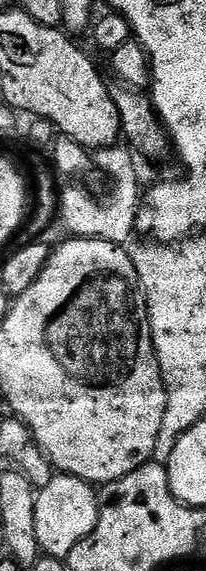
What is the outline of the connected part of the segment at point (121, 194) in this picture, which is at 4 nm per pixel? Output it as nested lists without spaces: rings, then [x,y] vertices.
[[[122,144],[97,151],[94,158],[95,167],[110,176],[114,184],[109,200],[98,202],[86,189],[78,186],[68,188],[66,186],[61,191],[58,218],[61,225],[64,224],[65,228],[70,231],[68,233],[76,238],[99,239],[121,246],[127,245],[126,242],[135,235],[137,210],[142,203],[134,159],[136,158],[132,150]]]

